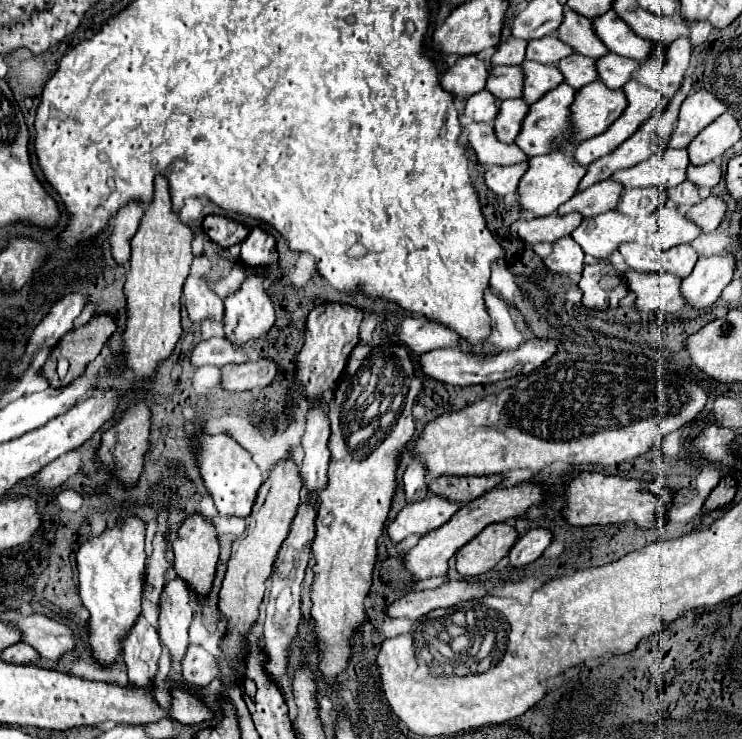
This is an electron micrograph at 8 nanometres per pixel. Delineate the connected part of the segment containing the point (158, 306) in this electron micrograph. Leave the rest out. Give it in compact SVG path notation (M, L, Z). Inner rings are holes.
M156 176L154 196L146 212L142 204L126 204L126 208L120 208L114 216L114 228L110 236L112 256L118 264L128 264L130 260L130 272L126 274L124 284L124 294L128 298L128 310L130 310L128 330L124 334L124 352L126 352L126 366L134 370L136 380L152 378L156 374L158 362L172 354L174 344L182 336L180 298L184 280L190 274L190 266L194 260L190 248L192 238L194 238L192 228L184 224L180 216L172 210L170 186L166 184L164 176Z

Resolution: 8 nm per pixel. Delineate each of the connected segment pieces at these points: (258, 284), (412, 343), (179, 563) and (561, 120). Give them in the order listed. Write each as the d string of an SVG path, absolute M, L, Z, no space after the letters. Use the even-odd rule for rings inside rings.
M254 272L242 282L242 286L234 294L230 294L224 300L224 306L226 306L224 332L226 332L226 338L230 342L246 344L250 340L264 336L274 326L274 320L276 320L274 318L274 304L272 304L272 298L268 296L268 292L264 288L264 280L266 280L266 276L262 272Z
M404 318L400 326L400 340L416 354L424 354L436 348L456 348L460 336L430 318Z
M190 514L180 530L176 540L172 542L174 548L174 570L180 578L184 578L196 594L208 594L214 572L216 572L216 562L218 562L218 538L216 538L216 526L212 520L204 518L202 514Z
M560 84L554 90L550 90L546 96L542 96L538 102L534 102L530 106L530 112L524 118L522 130L516 138L516 144L530 156L538 156L538 154L550 154L560 146L566 146L570 136L572 136L572 124L568 124L570 120L570 104L574 102L576 90L570 88L568 84Z

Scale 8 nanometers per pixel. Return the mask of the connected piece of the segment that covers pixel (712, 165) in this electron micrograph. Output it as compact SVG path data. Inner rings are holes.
M708 162L702 166L690 166L688 168L688 180L696 186L708 186L714 188L722 178L722 168L716 162Z

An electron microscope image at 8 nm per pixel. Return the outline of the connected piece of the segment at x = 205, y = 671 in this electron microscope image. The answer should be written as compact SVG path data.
M190 644L182 660L182 676L192 688L208 686L214 678L218 678L216 658L210 652L206 652L202 646Z

